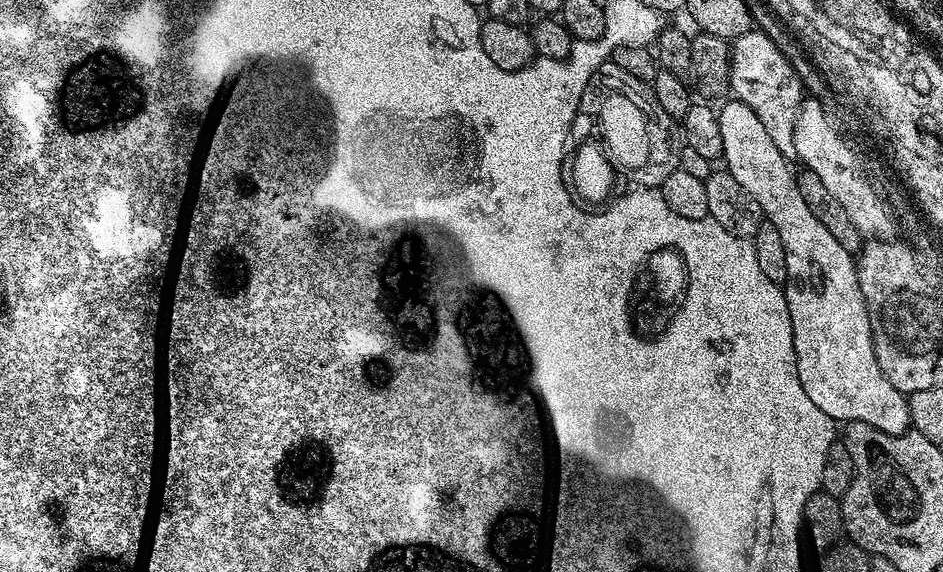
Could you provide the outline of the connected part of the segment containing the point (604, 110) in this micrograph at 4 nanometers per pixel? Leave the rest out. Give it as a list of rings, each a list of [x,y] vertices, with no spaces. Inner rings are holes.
[[[605,62],[584,87],[583,100],[598,118],[603,146],[610,150],[614,167],[627,170],[644,188],[656,188],[679,169],[681,145],[676,144],[676,136],[672,133],[674,121],[662,106],[658,106],[658,98],[647,83]]]

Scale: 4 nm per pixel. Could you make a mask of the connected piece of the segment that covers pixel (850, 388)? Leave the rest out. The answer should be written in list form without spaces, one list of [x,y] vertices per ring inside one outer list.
[[[729,99],[729,104],[719,105],[720,129],[722,130],[722,157],[726,170],[758,202],[764,211],[764,219],[778,230],[782,237],[782,246],[786,246],[786,270],[788,279],[784,281],[784,297],[790,310],[790,322],[794,334],[794,354],[798,366],[798,378],[802,382],[802,390],[806,390],[806,398],[810,398],[812,407],[818,409],[822,416],[832,422],[866,422],[866,426],[874,426],[886,434],[902,434],[909,431],[912,419],[908,413],[908,396],[899,392],[882,374],[882,366],[878,366],[878,358],[872,345],[870,318],[866,310],[866,302],[862,298],[862,290],[858,286],[856,260],[853,253],[842,250],[836,241],[814,218],[810,206],[806,206],[802,198],[802,190],[798,190],[797,173],[792,172],[789,157],[783,156],[774,146],[770,134],[758,122],[758,114],[750,110],[741,100]]]

